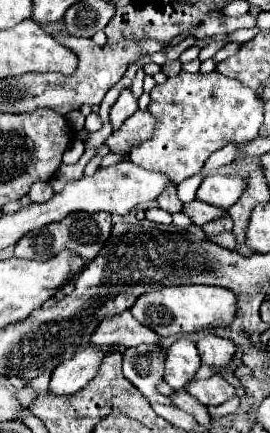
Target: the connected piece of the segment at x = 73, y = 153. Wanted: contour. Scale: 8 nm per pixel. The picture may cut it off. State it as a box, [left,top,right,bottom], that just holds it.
[62,139,84,165]

